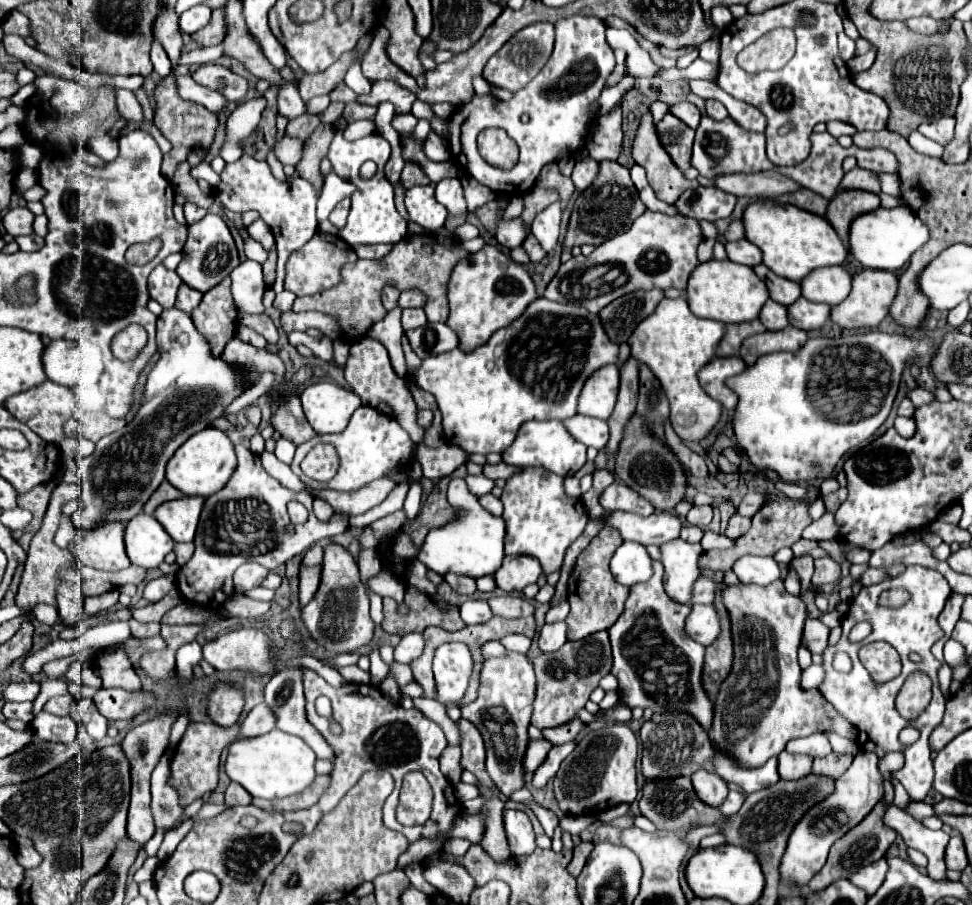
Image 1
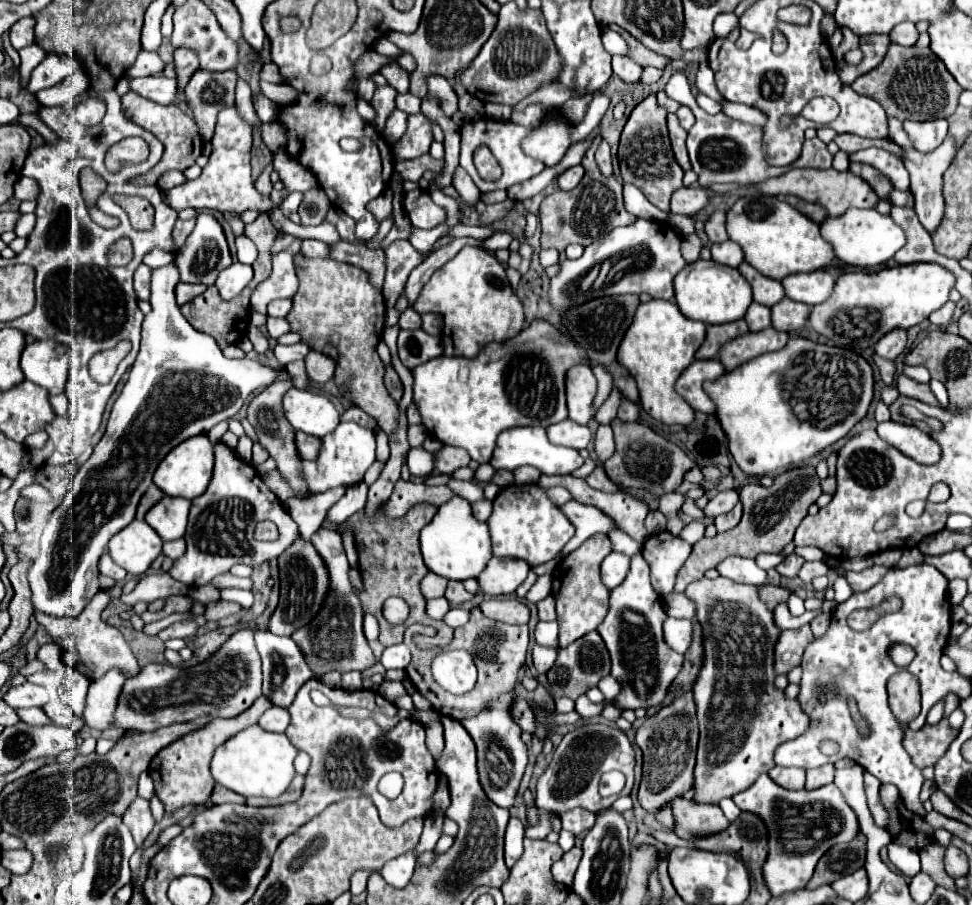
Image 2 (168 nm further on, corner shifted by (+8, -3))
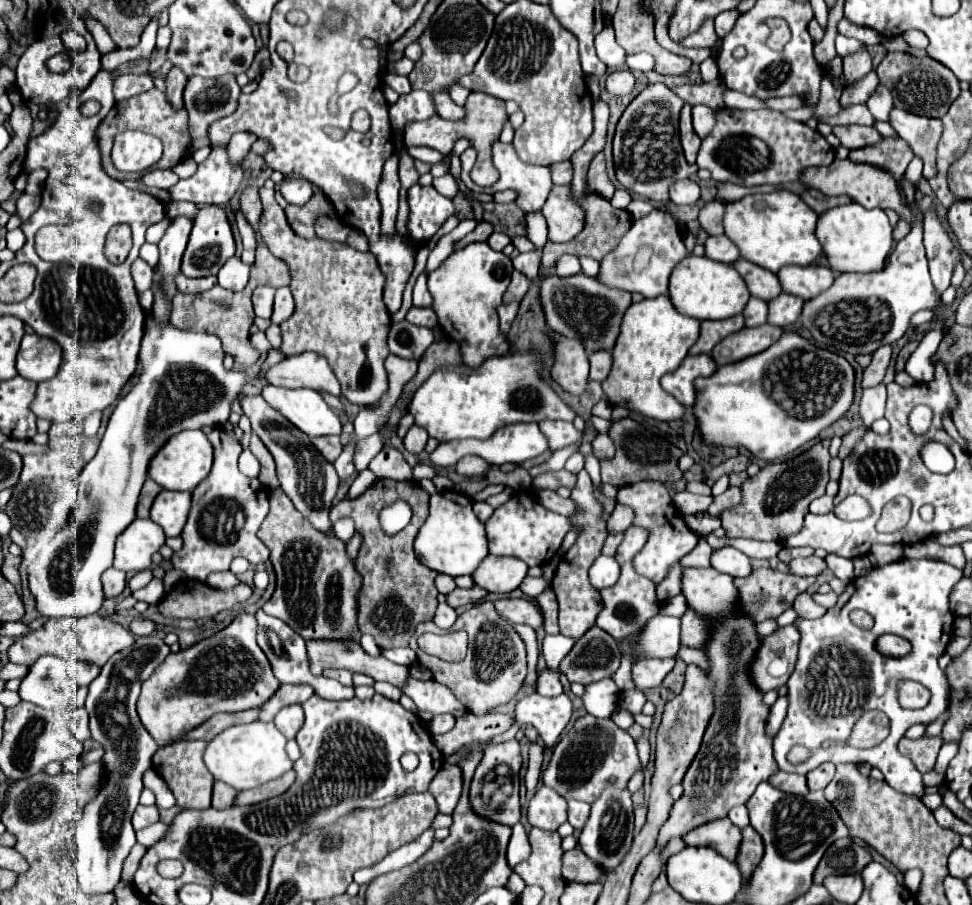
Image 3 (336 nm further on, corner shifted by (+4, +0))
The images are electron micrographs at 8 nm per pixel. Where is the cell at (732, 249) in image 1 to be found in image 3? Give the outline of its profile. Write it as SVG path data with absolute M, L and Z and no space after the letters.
M709 236L705 240L705 256L715 260L715 262L723 262L723 264L733 264L739 258L739 250L735 248L735 244L727 238L727 236Z

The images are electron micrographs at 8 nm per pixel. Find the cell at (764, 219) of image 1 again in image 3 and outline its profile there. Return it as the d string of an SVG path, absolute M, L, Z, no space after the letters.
M787 190L771 194L747 194L737 202L725 204L725 236L735 242L741 258L763 266L765 270L779 272L781 266L797 264L809 266L819 254L821 244L815 238L817 214L803 204L803 200Z

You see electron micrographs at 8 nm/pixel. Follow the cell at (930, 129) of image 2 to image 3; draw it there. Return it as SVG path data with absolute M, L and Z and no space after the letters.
M893 108L889 114L889 124L897 132L899 138L903 138L917 156L923 158L925 168L923 176L929 180L937 176L937 166L935 166L935 148L939 142L939 136L943 132L943 124L939 118L927 118L927 116L917 116L901 108Z

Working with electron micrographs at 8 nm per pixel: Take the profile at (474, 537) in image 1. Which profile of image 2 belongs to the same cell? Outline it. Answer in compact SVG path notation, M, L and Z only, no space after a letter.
M455 495L455 499L449 499L439 507L433 521L421 531L421 553L427 569L445 579L477 579L493 557L489 527L473 517L469 501Z

